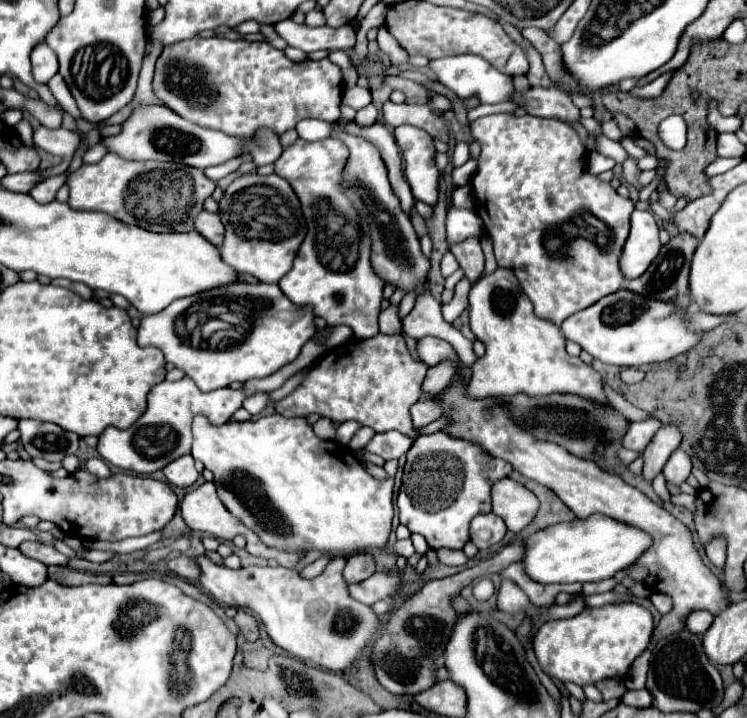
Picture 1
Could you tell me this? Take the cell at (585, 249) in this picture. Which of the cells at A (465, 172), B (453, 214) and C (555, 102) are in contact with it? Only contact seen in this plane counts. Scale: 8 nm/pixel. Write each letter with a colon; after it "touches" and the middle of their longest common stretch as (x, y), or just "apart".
A: touches (475, 172)
B: touches (481, 219)
C: touches (548, 117)

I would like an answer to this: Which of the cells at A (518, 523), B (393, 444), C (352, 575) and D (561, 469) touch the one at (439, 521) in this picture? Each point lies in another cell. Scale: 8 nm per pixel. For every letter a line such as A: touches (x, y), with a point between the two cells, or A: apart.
A: touches (490, 491)
B: touches (410, 447)
C: apart
D: touches (496, 456)

